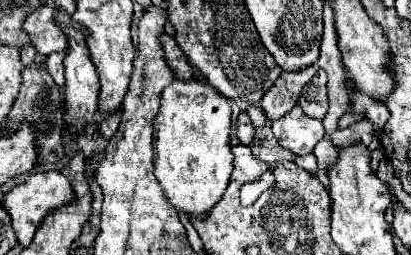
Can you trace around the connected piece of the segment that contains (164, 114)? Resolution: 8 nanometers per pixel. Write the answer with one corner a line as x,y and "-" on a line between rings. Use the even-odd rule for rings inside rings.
175,80
163,90
161,110
155,116
155,176
169,204
191,220
205,220
229,184
233,162
229,128
229,100
205,82

